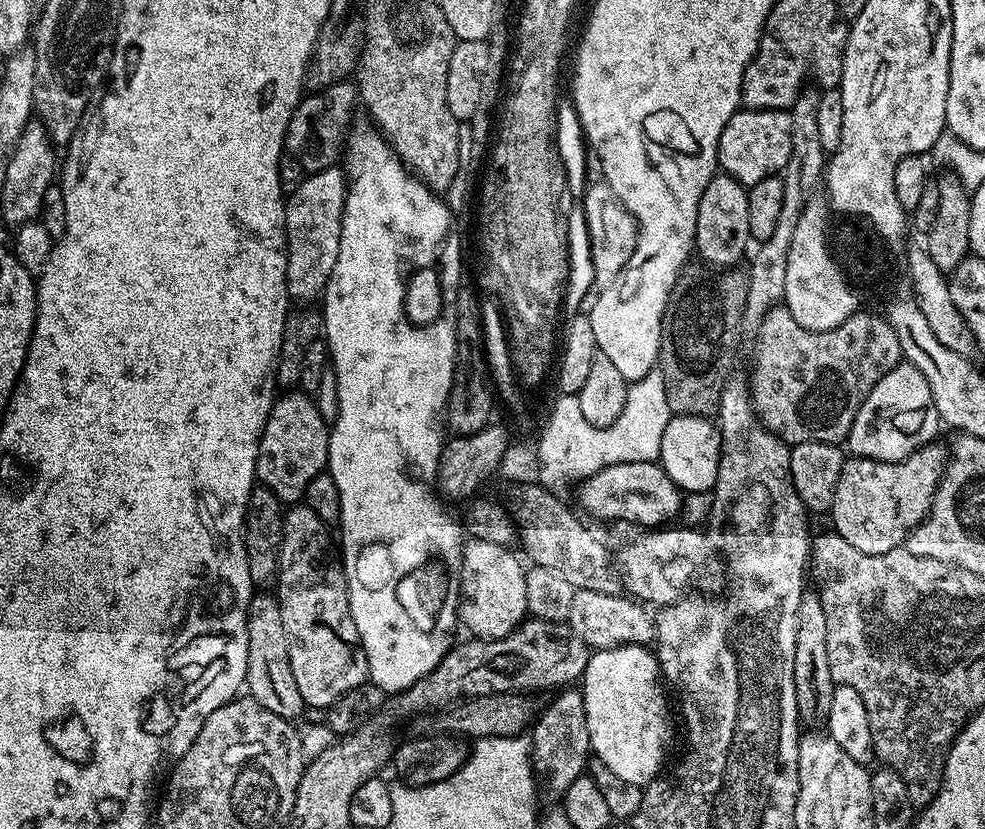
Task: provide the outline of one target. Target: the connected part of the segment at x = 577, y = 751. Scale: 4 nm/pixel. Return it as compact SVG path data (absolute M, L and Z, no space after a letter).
M568 686L557 691L544 713L537 715L530 732L532 746L532 767L539 779L544 780L556 791L563 794L574 778L585 775L590 764L592 743L586 730L586 706L584 694L579 687Z

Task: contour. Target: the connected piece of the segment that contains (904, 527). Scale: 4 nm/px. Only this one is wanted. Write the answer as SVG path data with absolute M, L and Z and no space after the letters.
M933 442L904 460L845 459L830 509L831 527L862 554L886 554L901 547L932 508L949 455L945 445Z

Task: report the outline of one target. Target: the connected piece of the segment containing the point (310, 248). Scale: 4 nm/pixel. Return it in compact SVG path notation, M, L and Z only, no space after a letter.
M333 166L305 175L302 186L294 190L287 197L284 206L284 239L288 253L286 254L286 286L288 295L293 301L312 302L319 297L328 285L330 274L334 270L334 262L338 262L338 242L342 230L342 214L344 213L344 200L348 196L348 182L343 167Z

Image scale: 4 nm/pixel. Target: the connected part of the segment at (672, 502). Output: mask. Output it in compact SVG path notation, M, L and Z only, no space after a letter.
M622 462L606 466L592 476L579 481L580 504L592 516L604 522L625 519L644 530L667 525L681 515L682 493L676 483L665 474L659 463Z

